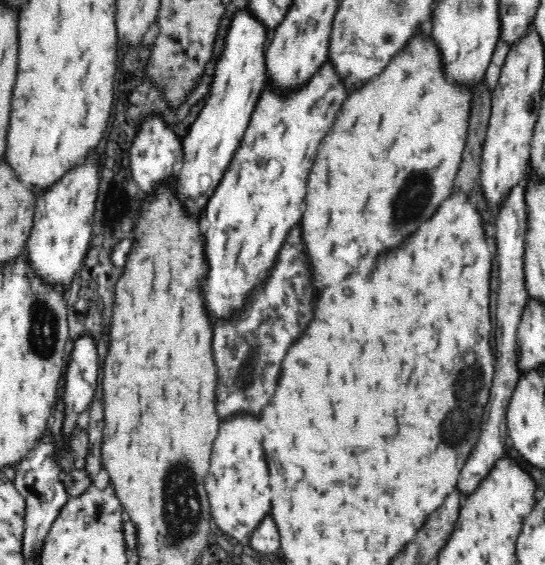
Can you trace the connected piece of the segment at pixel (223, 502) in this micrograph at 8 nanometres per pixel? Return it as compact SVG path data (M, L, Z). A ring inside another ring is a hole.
M235 413L221 421L219 435L211 451L209 475L205 481L215 531L228 534L243 544L247 543L251 531L255 529L253 525L257 523L257 519L261 521L263 515L267 515L271 509L267 459L263 451L263 443L255 441L255 439L261 439L265 431L261 419L263 417L251 415L251 413ZM243 439L249 439L249 441L243 441ZM241 525L249 525L249 527L241 527Z

